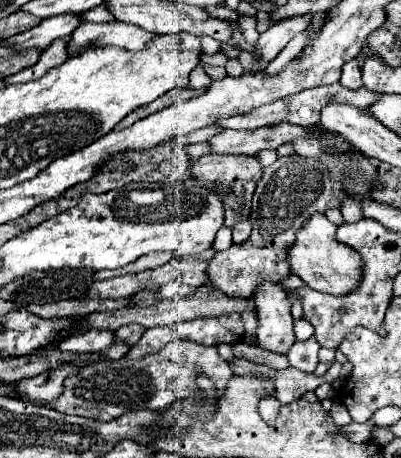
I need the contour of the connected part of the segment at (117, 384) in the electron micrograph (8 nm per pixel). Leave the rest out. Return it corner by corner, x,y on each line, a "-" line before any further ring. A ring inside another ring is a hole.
172,341
166,347
160,349
160,353
154,355
146,355
142,359
120,359
120,361
104,361
104,363
94,363
90,367
84,367
78,371
78,375
70,375
64,381
64,393
60,399
52,401
52,403
38,403
38,401
30,401
34,405
44,405
50,409
56,409
60,413
66,415
82,415
88,419
96,419
96,421
112,421
128,411
138,411
138,409
152,409
152,411
164,411
168,409
168,405
172,405
176,399
180,397
190,397
196,395
196,373
202,371
206,373
218,387
218,395
224,393
228,379
232,377
232,371
228,367
228,363
220,357
216,347
208,347
208,345
200,345
200,343
192,343
192,341

